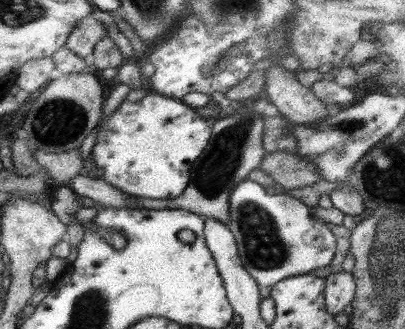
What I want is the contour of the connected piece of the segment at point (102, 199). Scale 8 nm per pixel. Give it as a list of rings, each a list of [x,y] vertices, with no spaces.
[[[77,174],[70,179],[70,183],[67,186],[75,194],[90,197],[100,203],[100,207],[119,209],[119,207],[133,206],[133,203],[130,203],[132,196],[129,193],[117,189],[100,177],[90,178],[89,176]]]

